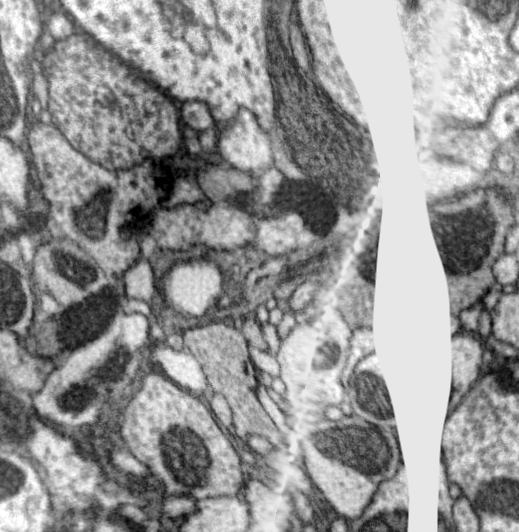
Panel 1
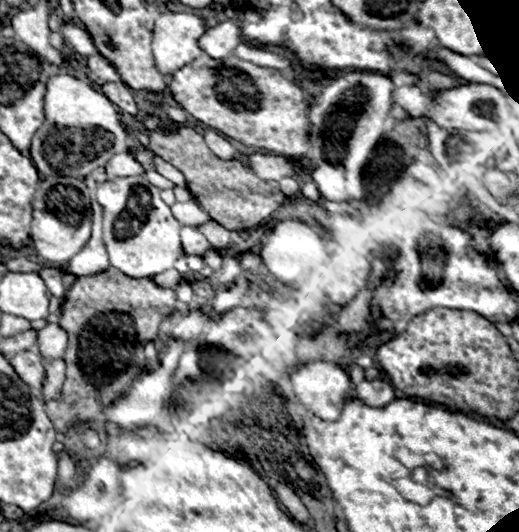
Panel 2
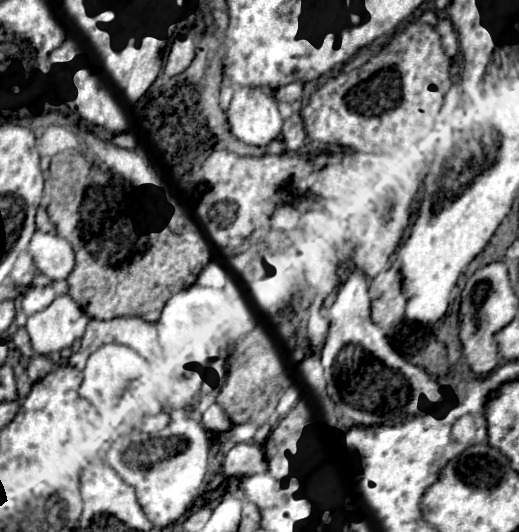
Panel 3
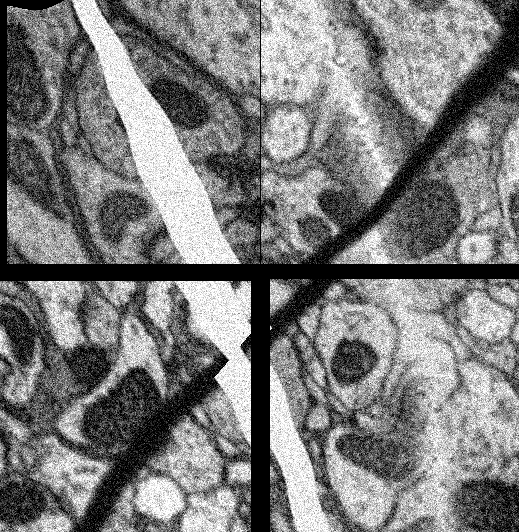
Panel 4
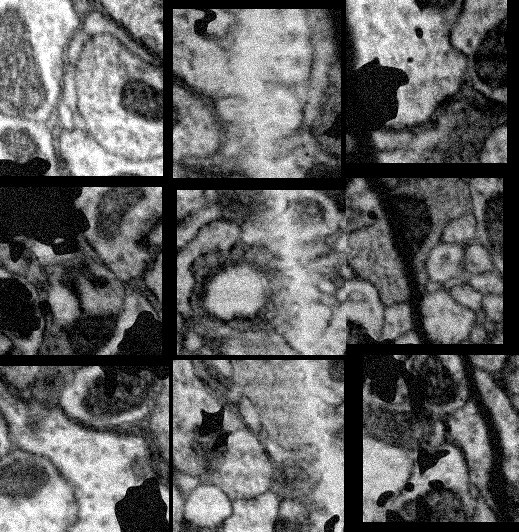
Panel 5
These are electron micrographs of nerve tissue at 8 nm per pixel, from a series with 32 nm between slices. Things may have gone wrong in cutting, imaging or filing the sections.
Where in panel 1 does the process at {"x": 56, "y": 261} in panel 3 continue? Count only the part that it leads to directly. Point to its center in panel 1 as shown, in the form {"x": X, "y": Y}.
{"x": 507, "y": 270}

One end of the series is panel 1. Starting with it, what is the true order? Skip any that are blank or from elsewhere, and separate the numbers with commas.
1, 2, 5, 4, 3

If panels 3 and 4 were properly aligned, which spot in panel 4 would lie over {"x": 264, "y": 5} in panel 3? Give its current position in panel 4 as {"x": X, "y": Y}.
{"x": 277, "y": 17}

